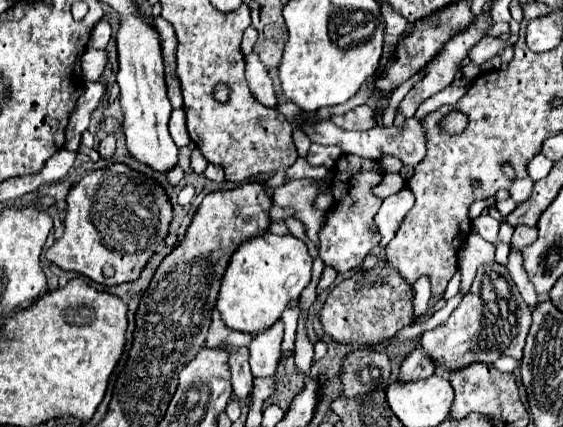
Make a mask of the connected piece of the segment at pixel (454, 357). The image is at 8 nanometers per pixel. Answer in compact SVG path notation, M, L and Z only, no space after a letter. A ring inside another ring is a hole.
M488 263L478 267L472 289L460 305L452 311L448 321L432 331L426 331L420 339L426 353L446 369L460 369L470 363L494 363L500 355L522 359L524 341L532 323L532 311L522 301L508 269L500 263ZM496 281L506 281L508 297L496 291Z

